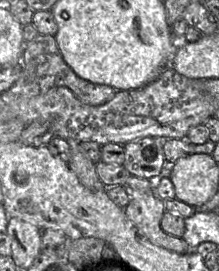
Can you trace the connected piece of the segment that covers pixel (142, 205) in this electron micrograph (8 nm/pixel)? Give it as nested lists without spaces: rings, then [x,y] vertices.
[[[137,190],[130,192],[129,203],[123,210],[137,231],[151,243],[179,254],[193,251],[182,237],[172,236],[161,228],[161,219],[166,212],[164,201],[156,195],[155,190]]]

